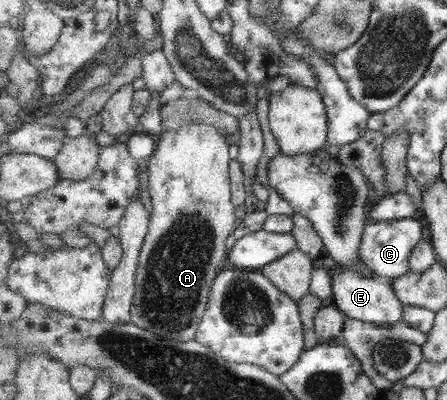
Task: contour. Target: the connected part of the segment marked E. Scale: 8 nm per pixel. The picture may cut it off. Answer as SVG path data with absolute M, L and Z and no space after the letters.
M341 267L327 270L331 274L332 297L335 306L347 317L377 325L393 325L397 321L404 321L404 303L397 299L397 294L389 280L378 282L374 278L361 275L356 270L343 270Z

